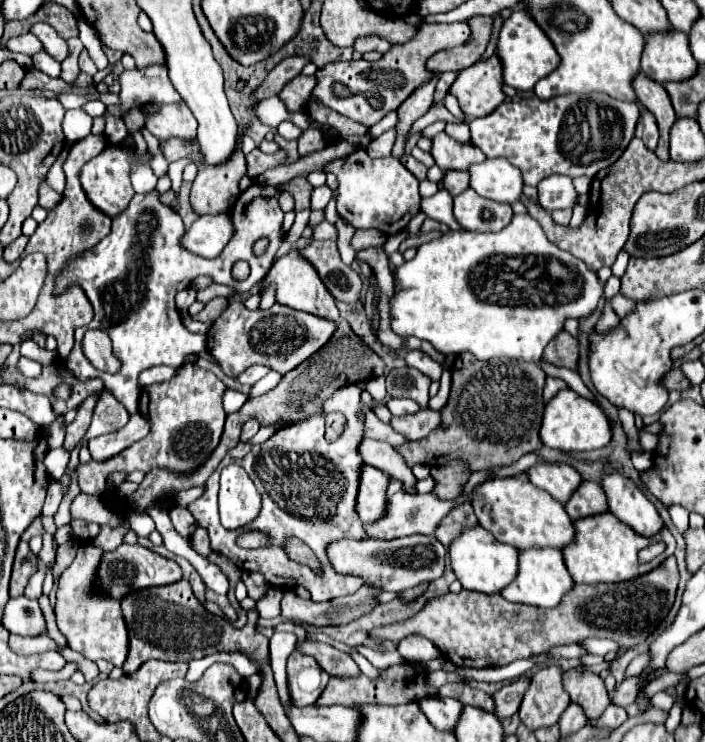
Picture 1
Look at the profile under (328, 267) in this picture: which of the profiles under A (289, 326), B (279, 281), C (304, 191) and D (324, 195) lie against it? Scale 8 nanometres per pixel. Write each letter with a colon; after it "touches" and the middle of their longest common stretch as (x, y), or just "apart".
A: apart
B: touches (318, 274)
C: apart
D: apart

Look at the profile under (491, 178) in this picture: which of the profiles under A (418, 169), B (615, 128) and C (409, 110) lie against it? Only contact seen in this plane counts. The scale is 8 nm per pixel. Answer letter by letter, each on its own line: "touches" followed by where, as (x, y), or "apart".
A: apart
B: touches (511, 163)
C: apart

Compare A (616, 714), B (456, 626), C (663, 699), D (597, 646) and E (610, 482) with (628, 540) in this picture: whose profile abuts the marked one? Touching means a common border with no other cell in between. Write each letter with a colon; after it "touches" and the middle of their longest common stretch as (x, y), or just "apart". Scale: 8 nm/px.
A: apart
B: touches (628, 579)
C: apart
D: apart
E: touches (632, 529)

